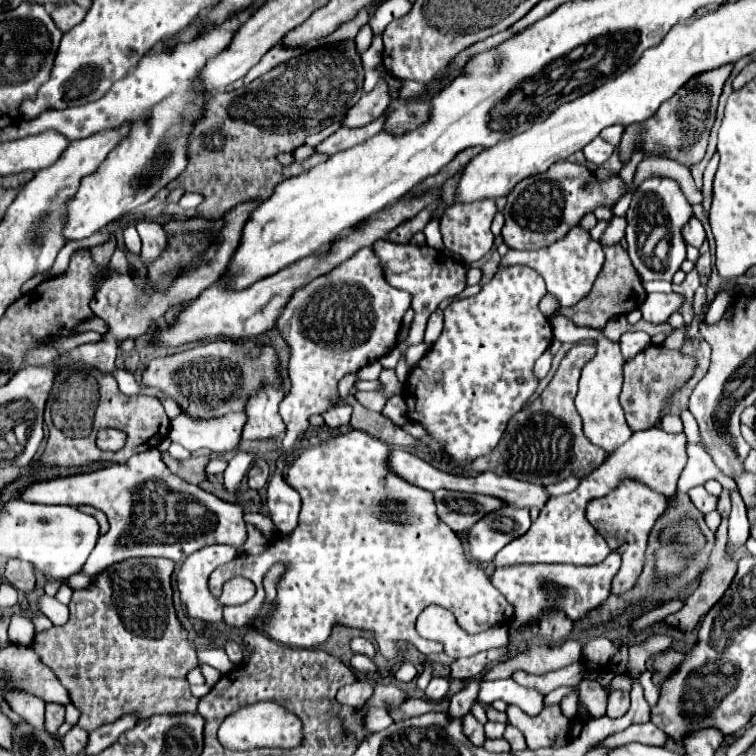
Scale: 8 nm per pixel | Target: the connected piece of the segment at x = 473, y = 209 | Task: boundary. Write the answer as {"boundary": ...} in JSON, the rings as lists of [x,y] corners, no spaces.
{"boundary":[[[478,200],[478,202],[472,202],[472,204],[450,206],[444,212],[444,216],[440,218],[440,234],[442,234],[444,246],[448,250],[452,250],[454,254],[462,256],[462,260],[466,264],[478,262],[480,258],[484,258],[490,252],[490,248],[494,244],[490,224],[492,224],[492,218],[496,216],[496,212],[498,212],[498,208],[496,208],[494,200]]]}

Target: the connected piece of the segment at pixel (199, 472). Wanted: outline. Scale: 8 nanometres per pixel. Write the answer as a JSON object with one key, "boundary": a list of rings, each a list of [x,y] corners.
{"boundary":[[[162,452],[162,460],[172,474],[180,476],[182,480],[188,480],[190,484],[200,484],[202,480],[206,480],[204,466],[208,464],[208,456],[196,456],[196,458],[192,456],[188,460],[176,460],[176,458],[170,458],[168,452]]]}

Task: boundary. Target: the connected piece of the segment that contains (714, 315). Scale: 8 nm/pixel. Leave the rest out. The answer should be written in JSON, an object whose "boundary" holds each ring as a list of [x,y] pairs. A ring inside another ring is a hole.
{"boundary":[[[721,291],[714,299],[707,312],[705,322],[714,324],[720,320],[726,308],[734,302],[734,296],[730,292]]]}

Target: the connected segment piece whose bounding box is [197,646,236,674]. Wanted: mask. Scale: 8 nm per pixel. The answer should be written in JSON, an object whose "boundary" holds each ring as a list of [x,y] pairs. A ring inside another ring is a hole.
{"boundary":[[[210,646],[205,648],[204,651],[198,651],[197,656],[199,663],[208,664],[219,670],[221,673],[227,674],[230,670],[236,668],[236,666],[230,662],[224,649]]]}

